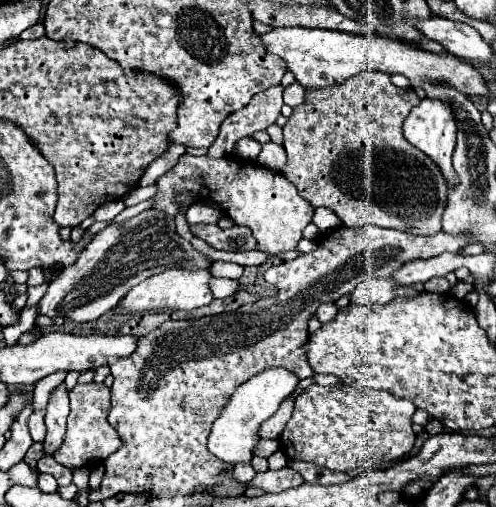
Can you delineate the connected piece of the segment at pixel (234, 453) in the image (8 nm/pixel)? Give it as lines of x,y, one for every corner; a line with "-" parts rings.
270,368
270,370
260,372
258,376
250,378
248,382
240,384
234,390
234,394
230,396
230,400
224,406
218,420
212,424
212,430
208,436
208,450
218,460
232,464
232,466
250,462
254,458
254,448
260,442
258,430
260,430
262,422
268,420
270,416
274,416
274,412
278,410
282,400
294,392
296,384
298,384
298,378
284,368

